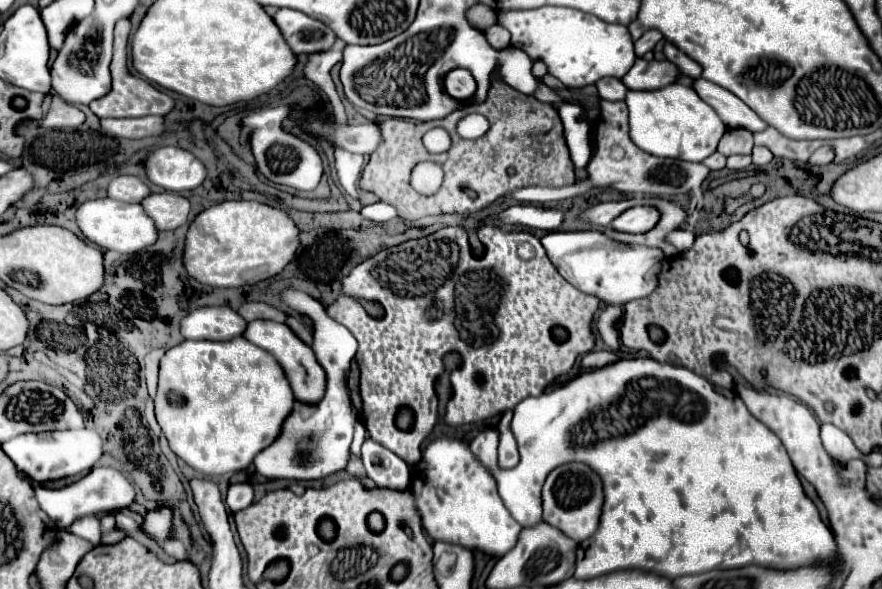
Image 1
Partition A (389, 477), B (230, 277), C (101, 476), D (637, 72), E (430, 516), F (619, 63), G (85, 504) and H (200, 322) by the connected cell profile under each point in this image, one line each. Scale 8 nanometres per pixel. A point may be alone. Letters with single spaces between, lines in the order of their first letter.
A
B
C G
D
E
F
H

